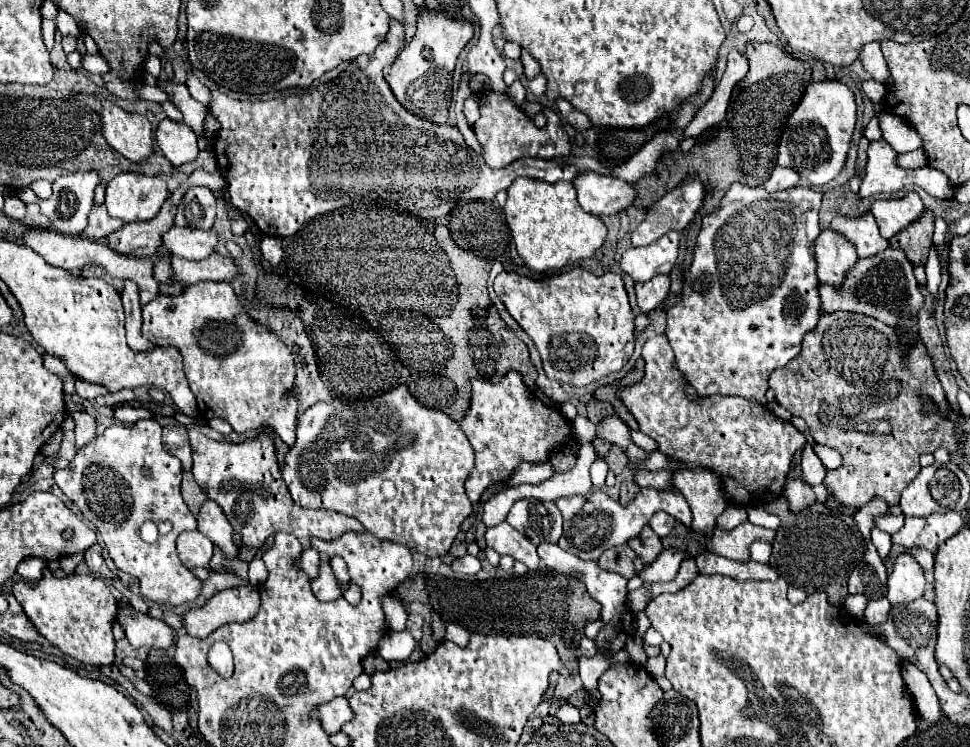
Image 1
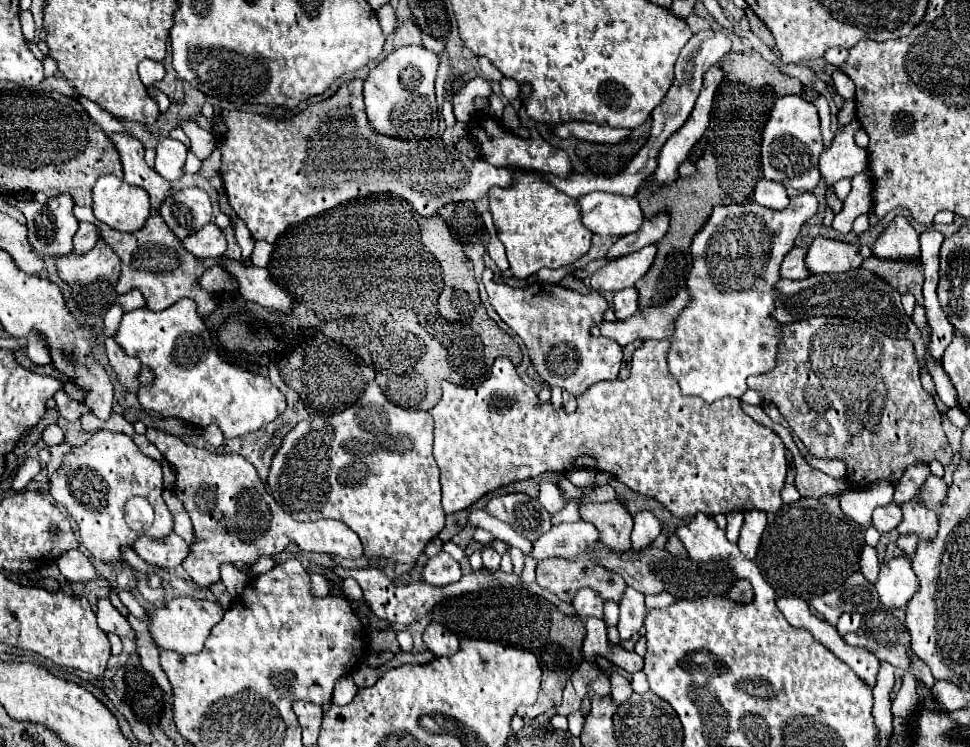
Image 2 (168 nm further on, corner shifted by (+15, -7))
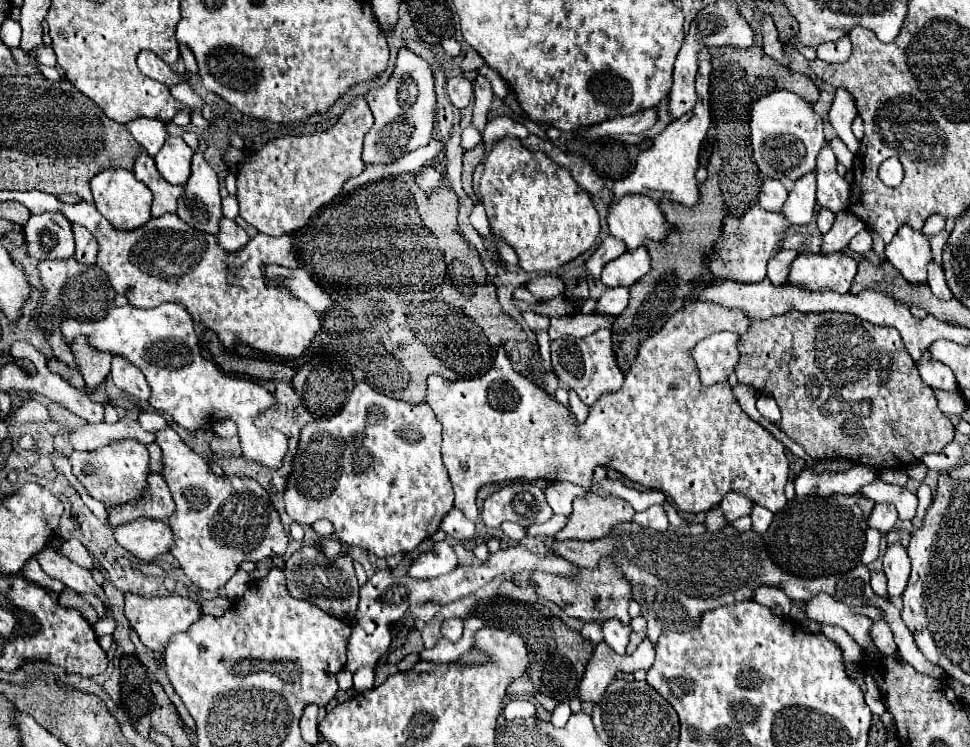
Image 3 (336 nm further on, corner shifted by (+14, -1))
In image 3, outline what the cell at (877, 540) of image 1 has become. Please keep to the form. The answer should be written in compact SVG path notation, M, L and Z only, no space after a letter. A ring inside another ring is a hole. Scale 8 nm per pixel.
M873 572L871 574L871 588L875 590L875 594L879 594L879 596L887 596L887 580L885 580L885 574L881 574L881 572Z

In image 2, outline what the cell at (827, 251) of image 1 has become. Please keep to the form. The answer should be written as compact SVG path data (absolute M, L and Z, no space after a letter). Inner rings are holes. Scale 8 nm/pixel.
M792 248L780 266L780 276L790 280L806 278L808 270L804 266L804 254L806 254L806 248Z

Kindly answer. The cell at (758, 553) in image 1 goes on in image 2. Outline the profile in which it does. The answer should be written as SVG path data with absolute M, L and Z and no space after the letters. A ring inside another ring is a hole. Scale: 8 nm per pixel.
M751 510L744 513L744 523L740 531L737 542L740 552L746 558L754 558L758 550L762 534L767 526L767 516L765 512Z

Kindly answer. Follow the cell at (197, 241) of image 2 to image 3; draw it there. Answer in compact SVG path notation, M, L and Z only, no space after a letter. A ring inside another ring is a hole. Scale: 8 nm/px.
M221 218L219 224L219 232L215 234L215 240L221 248L225 250L239 250L249 242L249 236L245 234L245 230L241 226L237 226L233 220Z

